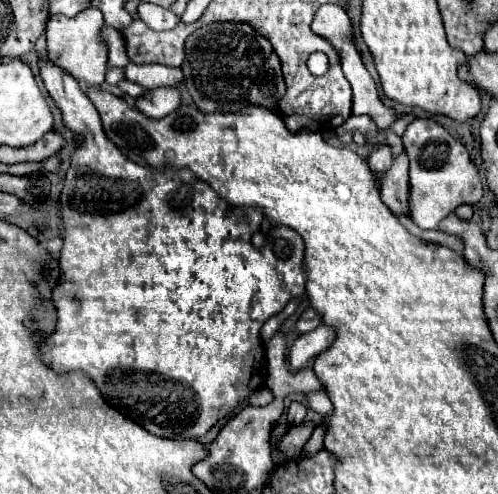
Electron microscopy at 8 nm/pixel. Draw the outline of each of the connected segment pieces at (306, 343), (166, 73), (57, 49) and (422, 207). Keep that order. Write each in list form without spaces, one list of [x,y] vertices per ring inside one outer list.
[[[320,325],[314,331],[304,333],[290,349],[290,365],[294,369],[300,369],[302,365],[306,365],[306,361],[310,357],[316,357],[318,353],[326,351],[334,341],[334,329],[330,329],[328,325]]]
[[[126,65],[126,79],[134,81],[146,89],[156,87],[174,87],[184,81],[184,73],[176,67],[166,65]]]
[[[86,9],[74,19],[52,15],[48,19],[48,57],[58,63],[62,69],[70,71],[82,85],[94,85],[102,87],[106,69],[108,69],[108,47],[102,37],[104,29],[104,17],[100,9]]]
[[[434,119],[412,121],[402,143],[410,157],[410,219],[420,229],[438,229],[440,221],[458,205],[482,199],[480,171],[472,163],[470,153]]]

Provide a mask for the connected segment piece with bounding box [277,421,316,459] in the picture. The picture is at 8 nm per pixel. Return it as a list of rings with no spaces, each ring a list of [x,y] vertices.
[[[304,421],[300,425],[290,427],[290,431],[282,437],[282,441],[278,442],[278,450],[286,454],[289,459],[296,459],[300,456],[308,437],[312,435],[314,427],[316,427],[314,421]]]

